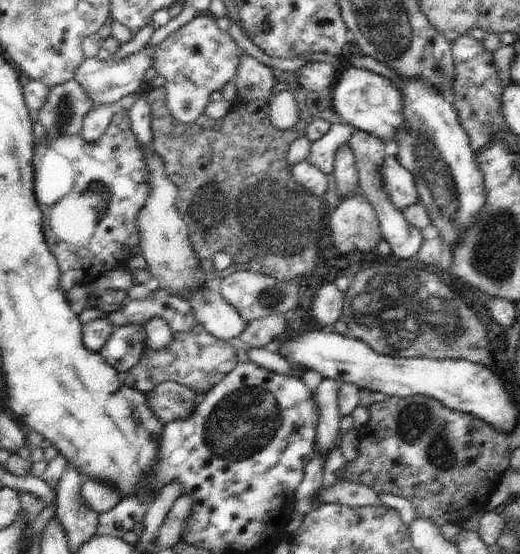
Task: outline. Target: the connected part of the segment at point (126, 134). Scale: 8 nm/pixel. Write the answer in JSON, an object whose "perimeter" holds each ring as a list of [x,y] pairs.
{"perimeter":[[[118,111],[100,141],[88,145],[80,139],[80,135],[58,137],[54,141],[44,141],[34,147],[32,155],[34,167],[34,195],[40,193],[40,205],[44,205],[44,213],[48,213],[48,221],[52,221],[52,209],[68,197],[68,193],[84,191],[88,197],[96,197],[96,225],[92,237],[82,243],[82,273],[80,273],[80,245],[68,243],[52,243],[52,253],[60,257],[60,269],[68,275],[70,281],[90,285],[98,279],[98,275],[108,273],[110,269],[118,269],[126,265],[126,257],[130,257],[130,249],[138,245],[138,231],[134,227],[134,219],[138,209],[144,205],[148,197],[148,173],[138,149],[138,143],[130,131],[128,111]]]}

